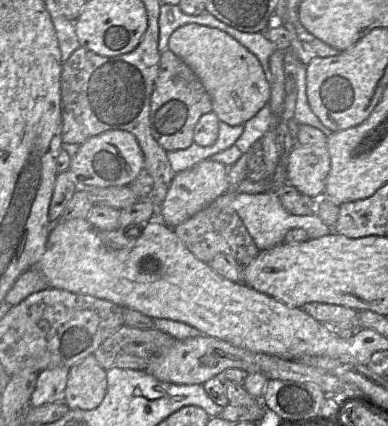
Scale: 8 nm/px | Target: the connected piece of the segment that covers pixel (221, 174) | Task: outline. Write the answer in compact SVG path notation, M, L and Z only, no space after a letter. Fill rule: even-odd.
M204 160L185 171L174 174L165 199L158 210L159 220L173 229L203 210L217 197L230 191L228 168L221 163Z

